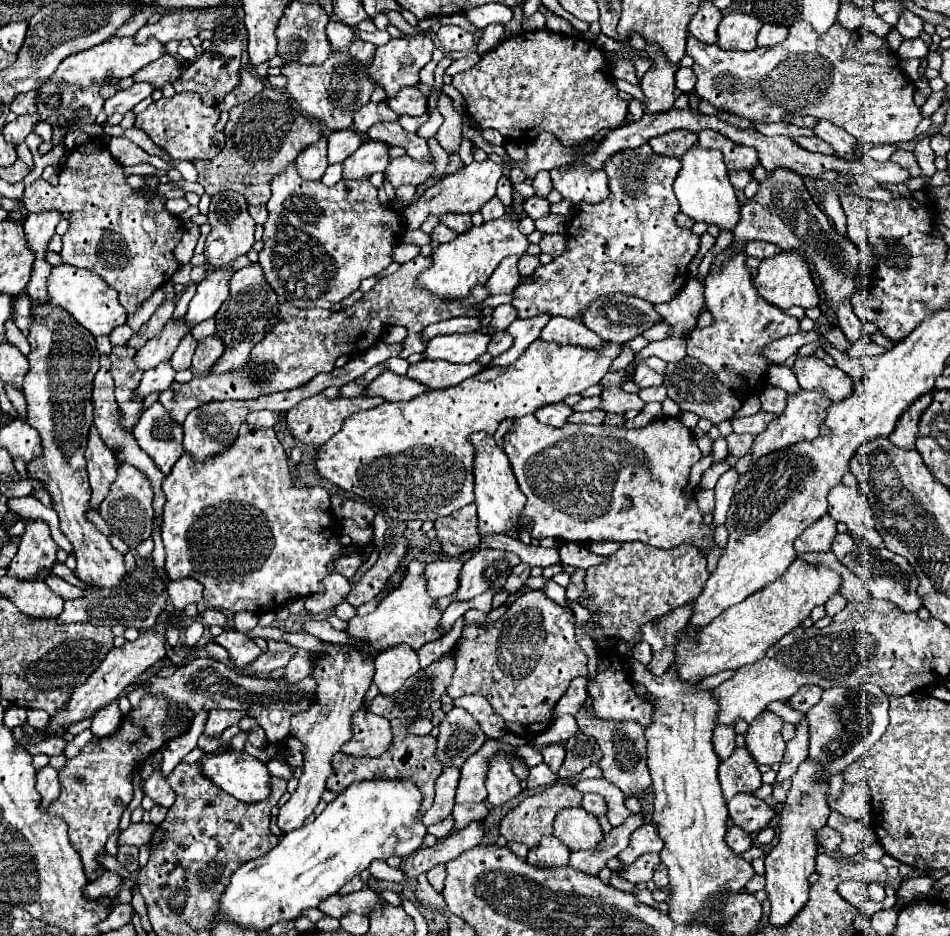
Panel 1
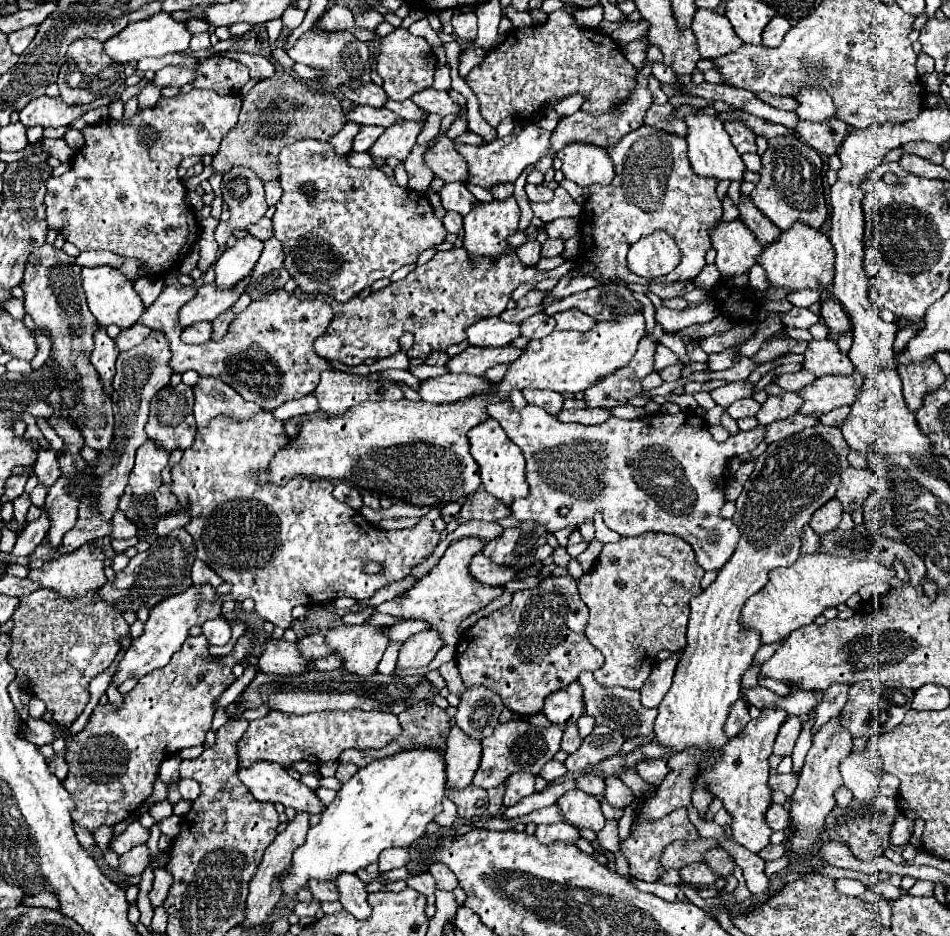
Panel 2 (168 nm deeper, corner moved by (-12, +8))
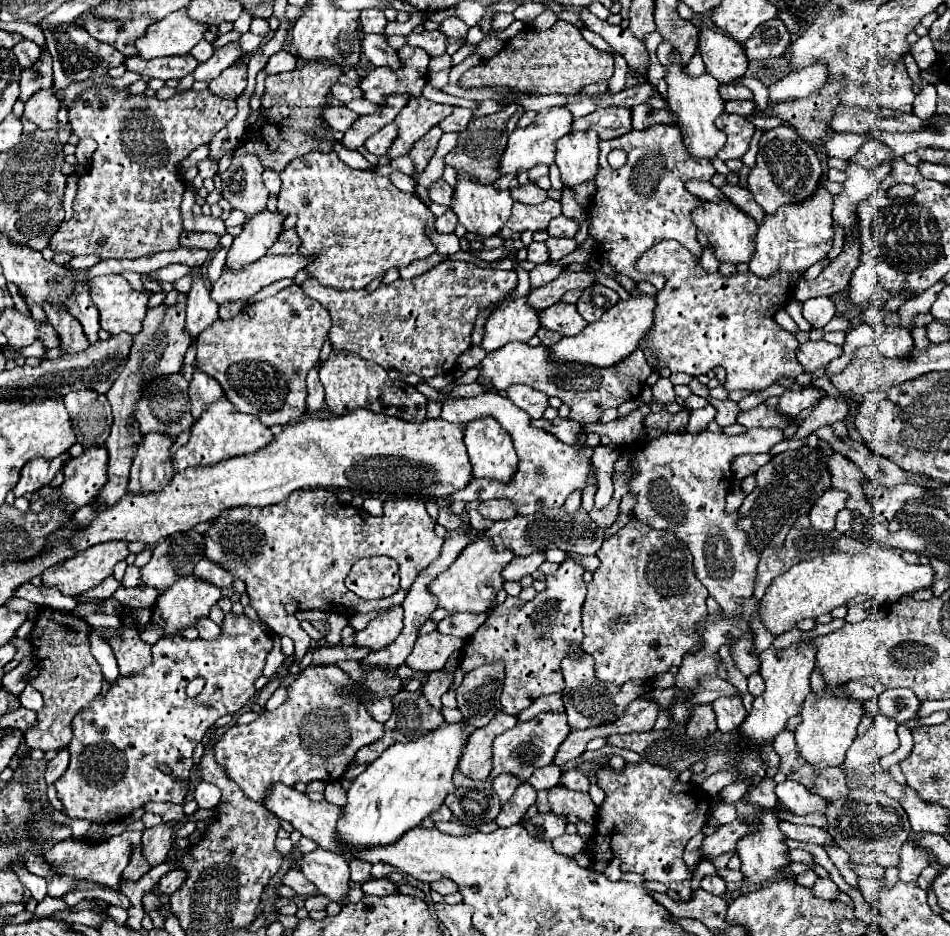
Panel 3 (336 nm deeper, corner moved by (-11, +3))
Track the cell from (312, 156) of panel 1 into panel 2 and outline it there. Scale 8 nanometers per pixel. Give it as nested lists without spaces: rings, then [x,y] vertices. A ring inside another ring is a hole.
[[[349,121],[349,123],[345,123],[345,127],[343,127],[335,137],[329,139],[329,143],[335,147],[335,151],[337,151],[339,155],[349,155],[349,153],[351,153],[351,147],[353,147],[353,137],[355,137],[359,131],[361,131],[361,125]]]

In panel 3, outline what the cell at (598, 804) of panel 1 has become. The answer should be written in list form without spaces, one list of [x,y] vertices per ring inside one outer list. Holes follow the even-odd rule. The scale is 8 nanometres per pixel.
[[[568,770],[562,774],[562,784],[566,788],[572,788],[572,790],[580,790],[580,792],[588,792],[590,790],[590,780],[582,774],[582,772],[576,772],[576,770]]]

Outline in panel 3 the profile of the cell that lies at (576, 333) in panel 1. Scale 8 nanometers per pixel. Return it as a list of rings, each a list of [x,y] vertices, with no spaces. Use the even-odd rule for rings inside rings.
[[[558,302],[558,304],[554,304],[554,306],[544,310],[544,314],[540,318],[540,324],[544,328],[560,332],[564,336],[576,336],[578,332],[584,330],[584,326],[588,322],[584,322],[584,318],[578,314],[574,304]]]

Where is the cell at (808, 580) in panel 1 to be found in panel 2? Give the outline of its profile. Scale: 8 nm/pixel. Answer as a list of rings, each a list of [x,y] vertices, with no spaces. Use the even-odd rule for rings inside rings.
[[[813,553],[801,555],[791,567],[777,567],[769,573],[769,583],[749,597],[741,611],[741,625],[761,633],[761,643],[775,643],[789,637],[791,631],[813,623],[825,609],[845,603],[853,593],[869,583],[885,583],[895,577],[893,567],[885,567],[877,559],[853,561],[847,557]]]

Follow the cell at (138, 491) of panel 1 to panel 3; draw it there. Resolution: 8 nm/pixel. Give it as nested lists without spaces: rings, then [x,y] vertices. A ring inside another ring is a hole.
[[[146,434],[144,442],[138,448],[138,454],[132,460],[130,484],[128,490],[134,494],[158,492],[174,476],[172,462],[168,456],[174,438],[162,434]]]

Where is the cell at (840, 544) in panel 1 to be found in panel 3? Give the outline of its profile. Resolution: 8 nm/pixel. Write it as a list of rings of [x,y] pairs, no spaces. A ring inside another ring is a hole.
[[[848,508],[840,510],[838,512],[838,518],[836,518],[836,530],[838,532],[848,532],[850,530],[850,524],[852,524],[852,514]]]

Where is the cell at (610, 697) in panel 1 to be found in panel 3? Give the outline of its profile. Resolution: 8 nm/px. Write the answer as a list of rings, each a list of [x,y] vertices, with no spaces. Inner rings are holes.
[[[630,520],[612,538],[604,540],[596,554],[600,566],[588,584],[588,594],[582,606],[582,648],[594,658],[596,678],[622,686],[630,680],[650,680],[665,673],[670,666],[679,667],[684,654],[696,646],[694,624],[706,618],[708,590],[700,584],[692,570],[692,554],[672,532],[652,530],[644,522]]]

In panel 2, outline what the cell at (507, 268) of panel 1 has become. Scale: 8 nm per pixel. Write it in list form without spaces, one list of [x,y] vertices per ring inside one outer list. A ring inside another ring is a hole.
[[[527,241],[517,249],[517,257],[523,265],[535,265],[541,259],[541,243],[539,241]]]

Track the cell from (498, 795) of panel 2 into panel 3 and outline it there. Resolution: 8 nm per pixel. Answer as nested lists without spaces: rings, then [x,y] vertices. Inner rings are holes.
[[[502,774],[500,778],[494,778],[492,786],[494,786],[494,792],[500,798],[500,804],[506,804],[512,798],[512,794],[514,794],[514,790],[516,790],[518,784],[520,784],[520,780],[512,778],[510,774]]]

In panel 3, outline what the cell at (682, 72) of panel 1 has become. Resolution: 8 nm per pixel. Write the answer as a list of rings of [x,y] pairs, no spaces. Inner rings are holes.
[[[722,84],[720,86],[720,96],[724,100],[750,100],[752,98],[752,92],[740,84]]]

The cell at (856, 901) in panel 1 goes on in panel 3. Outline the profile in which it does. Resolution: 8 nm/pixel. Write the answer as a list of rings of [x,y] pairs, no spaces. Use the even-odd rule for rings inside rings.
[[[818,878],[812,890],[818,898],[824,898],[824,900],[836,900],[836,896],[840,894],[840,888],[830,878]]]

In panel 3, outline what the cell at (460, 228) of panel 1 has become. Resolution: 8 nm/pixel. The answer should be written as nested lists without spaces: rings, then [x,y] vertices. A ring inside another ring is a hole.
[[[438,180],[438,182],[430,188],[430,198],[432,198],[432,202],[436,202],[436,204],[444,204],[444,206],[452,208],[452,196],[454,196],[454,190],[452,190],[452,186],[450,186],[448,182],[444,182],[444,180]]]

